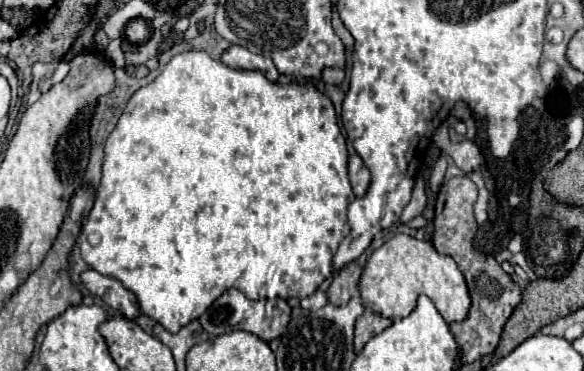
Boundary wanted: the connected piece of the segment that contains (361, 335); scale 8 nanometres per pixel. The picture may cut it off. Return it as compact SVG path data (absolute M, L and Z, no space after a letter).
M364 311L358 319L356 319L356 331L354 331L354 351L360 353L360 349L366 345L368 339L372 339L374 335L382 333L392 321L386 317L380 317L372 311Z

